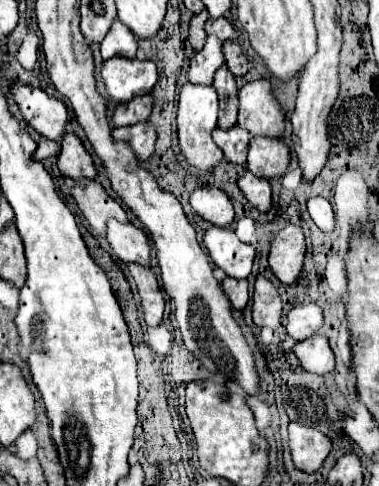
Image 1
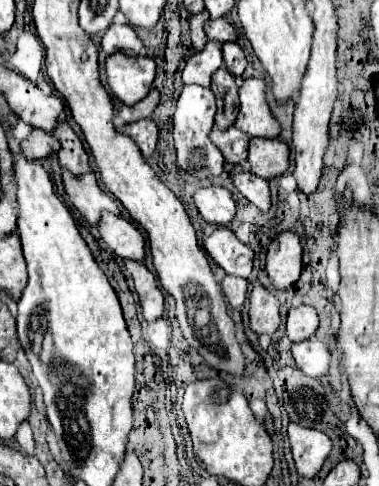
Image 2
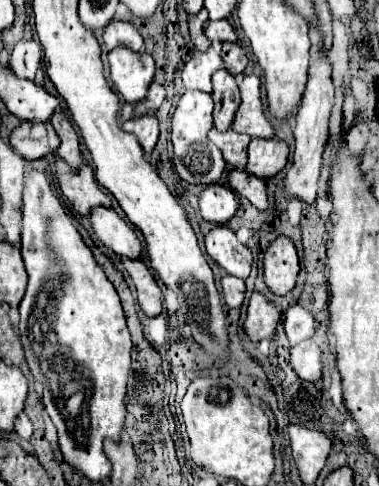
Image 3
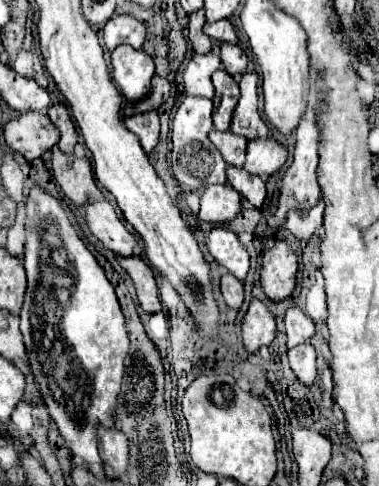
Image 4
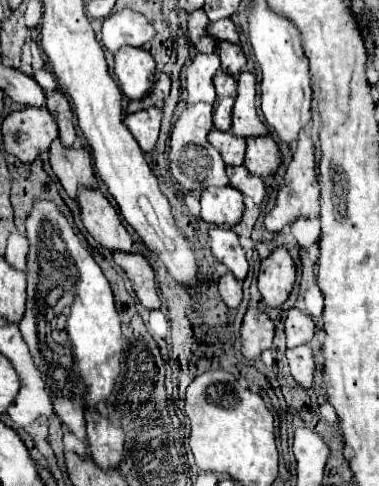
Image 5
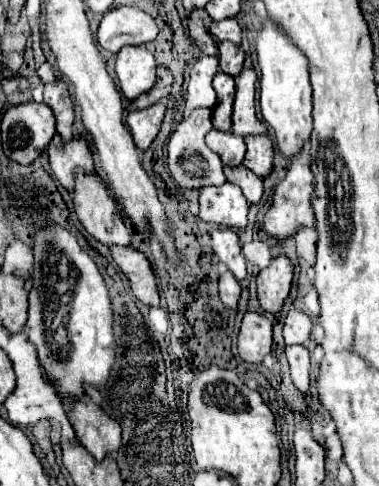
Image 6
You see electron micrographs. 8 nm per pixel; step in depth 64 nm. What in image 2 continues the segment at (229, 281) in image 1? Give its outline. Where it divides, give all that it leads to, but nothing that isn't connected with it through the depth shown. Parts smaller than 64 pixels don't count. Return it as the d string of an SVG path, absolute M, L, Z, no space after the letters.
M226 276L222 280L222 290L224 290L230 306L240 310L244 300L246 300L246 280L244 278L236 278L236 276Z

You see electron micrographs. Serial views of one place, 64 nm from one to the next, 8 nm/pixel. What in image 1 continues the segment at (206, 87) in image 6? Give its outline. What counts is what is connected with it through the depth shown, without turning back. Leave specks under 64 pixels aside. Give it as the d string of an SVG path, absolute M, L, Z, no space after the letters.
M208 36L204 48L190 58L188 66L188 82L192 84L212 84L214 72L224 64L224 54L222 54L222 42L216 36Z

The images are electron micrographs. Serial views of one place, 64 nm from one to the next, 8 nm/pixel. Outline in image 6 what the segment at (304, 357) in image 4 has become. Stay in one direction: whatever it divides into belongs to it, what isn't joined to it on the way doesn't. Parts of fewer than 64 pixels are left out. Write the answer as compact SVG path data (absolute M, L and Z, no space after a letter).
M286 346L286 356L290 362L290 376L294 386L306 394L310 386L310 356L304 346Z

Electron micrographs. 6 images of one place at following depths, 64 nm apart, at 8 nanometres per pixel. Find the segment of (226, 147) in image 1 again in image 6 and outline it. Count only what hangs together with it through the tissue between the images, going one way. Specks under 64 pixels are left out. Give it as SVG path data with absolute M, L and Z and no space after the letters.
M210 130L206 134L206 144L212 148L224 164L228 166L240 166L246 154L246 144L244 138L232 134L232 132L220 132L220 130Z

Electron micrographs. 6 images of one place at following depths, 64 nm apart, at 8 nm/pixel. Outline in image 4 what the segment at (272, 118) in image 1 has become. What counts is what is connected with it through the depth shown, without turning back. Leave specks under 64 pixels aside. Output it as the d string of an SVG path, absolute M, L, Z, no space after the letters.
M256 72L244 74L240 80L240 100L234 110L230 130L248 140L270 136L270 130L258 112L258 76L256 76Z

